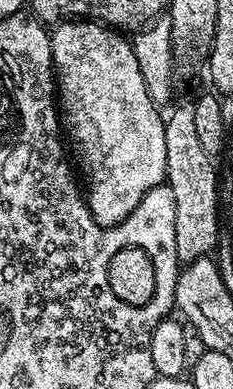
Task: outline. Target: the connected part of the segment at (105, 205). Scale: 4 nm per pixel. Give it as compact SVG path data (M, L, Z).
M70 18L52 29L49 41L53 51L59 104L63 109L63 132L68 139L70 136L77 143L75 164L83 180L85 175L83 188L87 193L91 214L99 226L110 228L123 222L123 218L127 218L127 214L131 214L131 210L143 202L147 190L165 183L165 120L157 113L160 112L158 105L148 96L132 43L120 31L106 28L96 20Z

